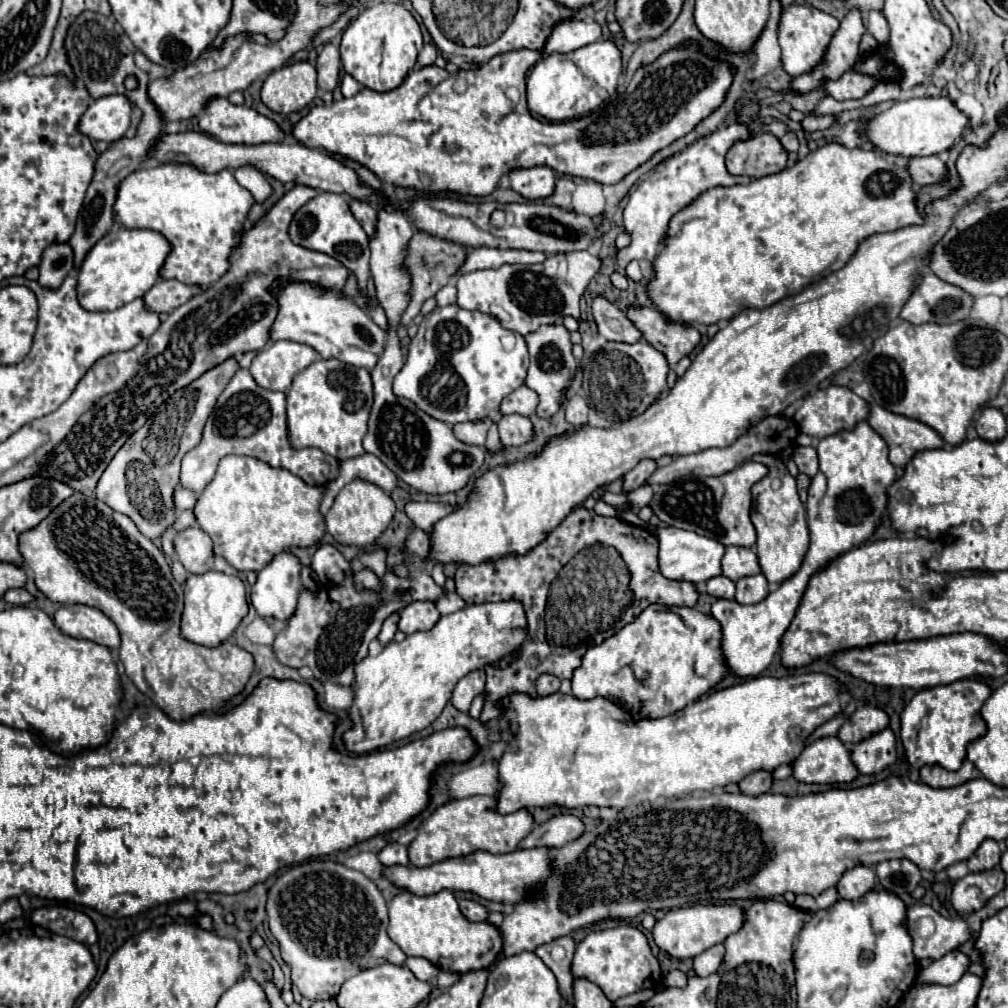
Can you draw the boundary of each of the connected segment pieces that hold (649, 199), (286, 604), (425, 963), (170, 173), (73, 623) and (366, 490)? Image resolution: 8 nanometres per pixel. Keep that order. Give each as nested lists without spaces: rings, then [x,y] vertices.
[[[732,122],[722,130],[716,130],[714,134],[690,144],[684,152],[668,158],[664,162],[664,168],[652,170],[650,176],[636,186],[636,190],[630,194],[628,204],[624,208],[624,232],[630,236],[630,244],[622,250],[618,250],[618,272],[626,268],[626,264],[634,258],[646,258],[654,260],[658,256],[658,250],[662,250],[662,238],[666,234],[666,226],[670,218],[682,210],[682,206],[688,206],[702,190],[710,190],[710,186],[734,186],[734,184],[748,184],[748,176],[730,176],[724,166],[724,156],[736,142],[750,140],[752,132],[748,124]]]
[[[284,552],[258,572],[258,582],[252,586],[250,600],[262,618],[272,616],[280,622],[288,622],[296,612],[298,592],[300,560]]]
[[[408,956],[406,958],[406,966],[414,972],[416,978],[420,980],[428,980],[428,982],[434,982],[436,980],[436,974],[438,974],[438,966],[434,966],[430,960],[426,958],[416,958],[416,956]]]
[[[150,159],[118,184],[118,194],[114,202],[114,222],[128,230],[132,228],[156,230],[170,242],[172,252],[166,256],[160,268],[160,278],[174,278],[190,286],[206,288],[228,270],[230,250],[238,242],[236,232],[244,228],[244,220],[252,204],[254,204],[252,194],[236,182],[232,170],[206,174],[194,170],[194,166],[190,164],[162,164]]]
[[[82,604],[62,606],[54,614],[54,624],[66,636],[92,640],[110,650],[116,650],[120,646],[120,634],[116,624],[98,608]]]
[[[354,480],[354,482],[346,484],[340,490],[340,494],[336,496],[334,506],[326,514],[326,528],[338,544],[366,546],[366,544],[376,542],[384,534],[384,530],[388,528],[388,524],[394,518],[394,512],[396,512],[396,504],[390,498],[390,494],[386,494],[384,490],[380,490],[374,484]]]

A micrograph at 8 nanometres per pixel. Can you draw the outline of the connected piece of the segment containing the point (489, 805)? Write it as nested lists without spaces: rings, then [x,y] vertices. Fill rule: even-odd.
[[[470,796],[440,806],[428,820],[420,824],[418,836],[408,848],[410,862],[418,868],[424,868],[448,858],[468,856],[476,850],[486,850],[490,854],[514,852],[520,840],[532,832],[534,816],[528,808],[520,808],[512,814],[500,814],[496,812],[496,804],[496,796]]]

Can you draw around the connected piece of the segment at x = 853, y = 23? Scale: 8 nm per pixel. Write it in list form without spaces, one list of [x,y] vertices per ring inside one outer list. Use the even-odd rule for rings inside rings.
[[[852,8],[840,22],[840,66],[824,66],[822,78],[840,78],[856,64],[856,58],[860,56],[858,46],[864,32],[866,28],[862,22],[862,14],[858,8]]]

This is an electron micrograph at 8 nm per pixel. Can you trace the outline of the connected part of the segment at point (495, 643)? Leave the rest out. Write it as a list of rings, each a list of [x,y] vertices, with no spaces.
[[[518,600],[484,602],[484,604],[470,604],[454,614],[442,616],[428,632],[416,632],[406,636],[406,640],[402,642],[390,642],[378,656],[366,656],[356,666],[356,680],[354,680],[356,698],[354,704],[350,706],[350,718],[354,722],[354,728],[342,736],[344,746],[354,754],[366,754],[428,728],[440,716],[446,702],[452,698],[454,686],[462,676],[478,668],[484,668],[486,664],[502,660],[508,654],[508,646],[522,646],[526,634],[528,634],[528,622],[522,602]]]

